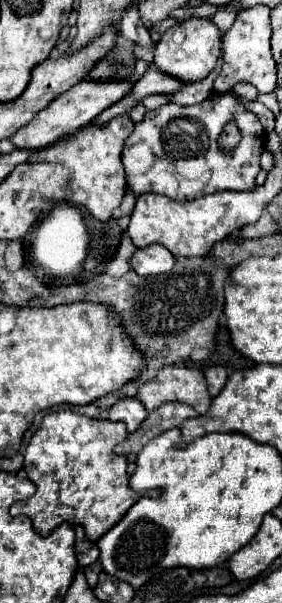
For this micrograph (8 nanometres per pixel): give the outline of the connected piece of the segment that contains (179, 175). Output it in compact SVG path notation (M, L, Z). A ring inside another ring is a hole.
M213 92L201 104L177 106L169 102L155 110L147 110L145 118L135 124L133 134L125 140L123 166L127 184L135 196L155 192L173 200L195 200L223 190L255 190L263 148L265 130L259 118L237 100L235 92ZM231 120L241 132L241 142L233 150L223 150L219 146L219 136Z

